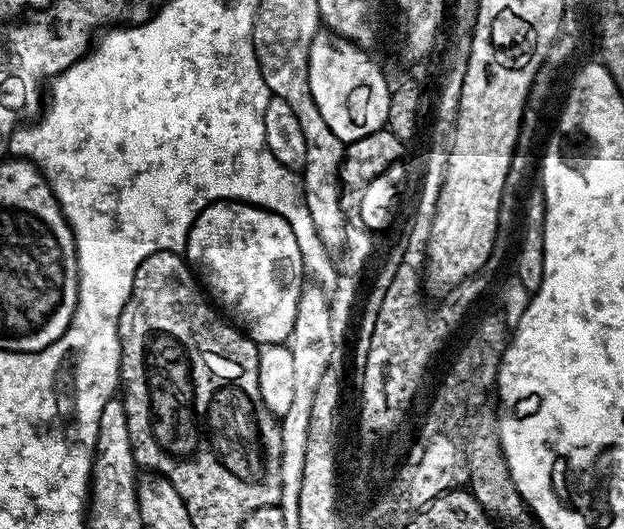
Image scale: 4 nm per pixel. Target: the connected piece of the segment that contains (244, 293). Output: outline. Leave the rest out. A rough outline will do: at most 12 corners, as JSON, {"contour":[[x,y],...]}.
{"contour":[[244,200],[186,250],[209,301],[265,352],[295,331],[300,236]]}

